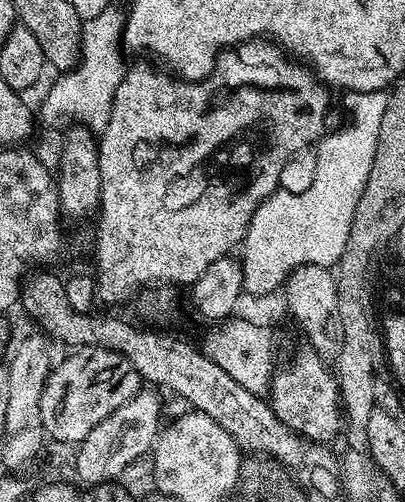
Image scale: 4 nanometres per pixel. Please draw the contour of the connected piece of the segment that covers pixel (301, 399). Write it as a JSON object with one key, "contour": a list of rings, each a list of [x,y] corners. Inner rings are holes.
{"contour":[[[303,347],[292,357],[292,362],[288,366],[277,368],[272,375],[270,386],[270,404],[274,415],[286,426],[292,429],[300,437],[305,437],[307,441],[319,441],[321,443],[331,442],[331,437],[342,429],[342,403],[340,398],[340,388],[333,370],[326,366],[325,358],[319,357],[310,347]]]}

